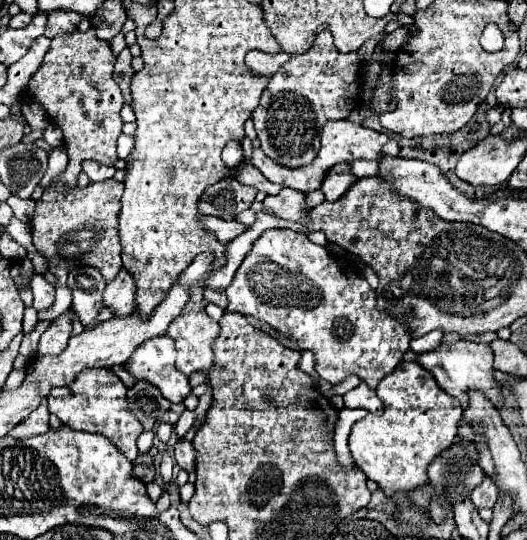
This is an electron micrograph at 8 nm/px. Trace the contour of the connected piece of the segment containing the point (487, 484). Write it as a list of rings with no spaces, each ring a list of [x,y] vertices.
[[[486,476],[486,480],[480,486],[474,488],[474,492],[472,492],[472,504],[476,506],[476,510],[482,510],[482,508],[494,508],[496,500],[498,500],[498,488]]]

